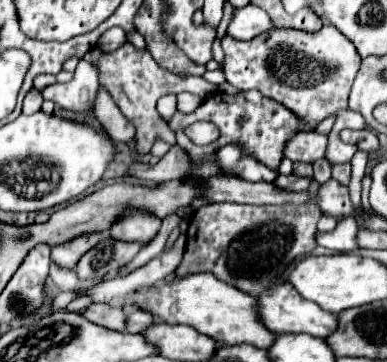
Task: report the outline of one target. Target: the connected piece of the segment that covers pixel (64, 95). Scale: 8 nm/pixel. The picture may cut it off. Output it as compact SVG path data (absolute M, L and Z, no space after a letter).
M80 60L74 78L66 84L54 84L42 90L44 100L52 100L56 106L62 110L70 112L88 112L94 116L94 100L98 92L98 78L96 78L96 68Z

